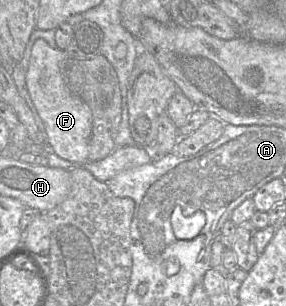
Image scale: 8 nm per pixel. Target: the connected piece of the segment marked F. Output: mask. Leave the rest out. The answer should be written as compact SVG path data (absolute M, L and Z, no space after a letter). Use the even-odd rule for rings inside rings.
M43 39L35 40L25 73L26 86L43 122L47 146L62 159L82 165L88 161L89 156L92 112L88 104L74 95L66 85L64 63L67 59L66 51L50 47Z

